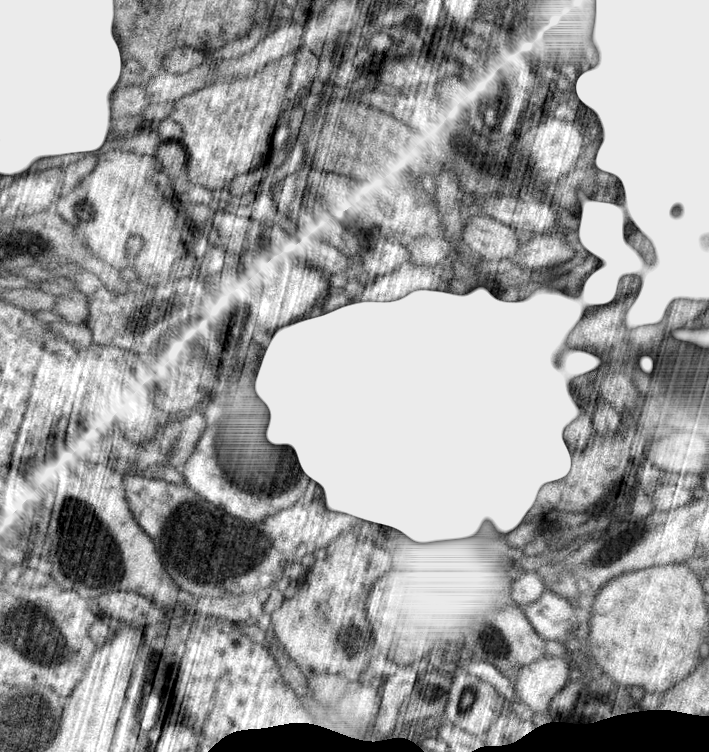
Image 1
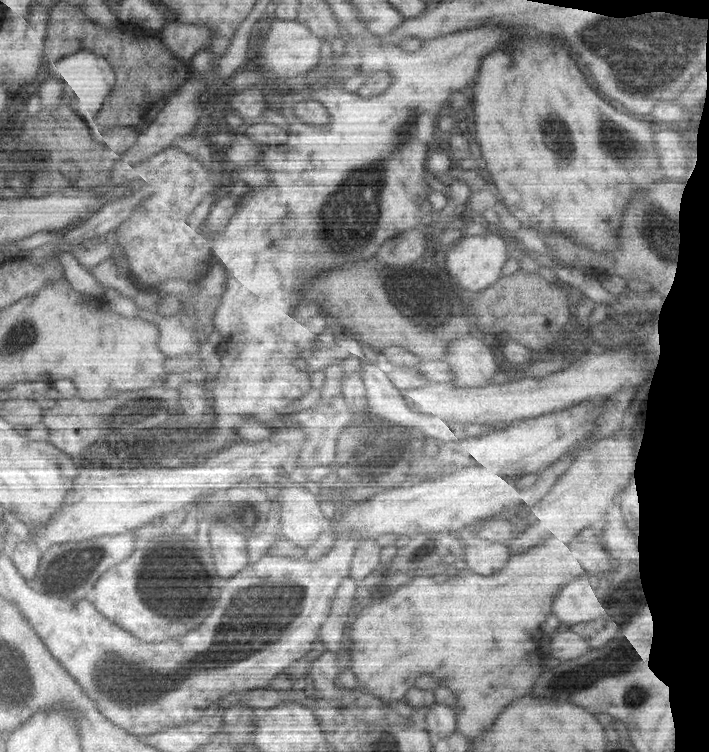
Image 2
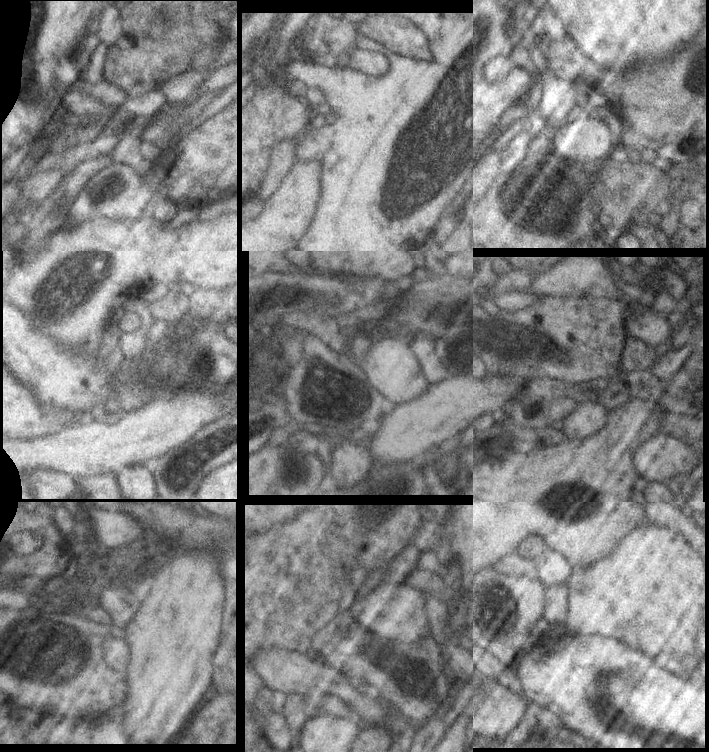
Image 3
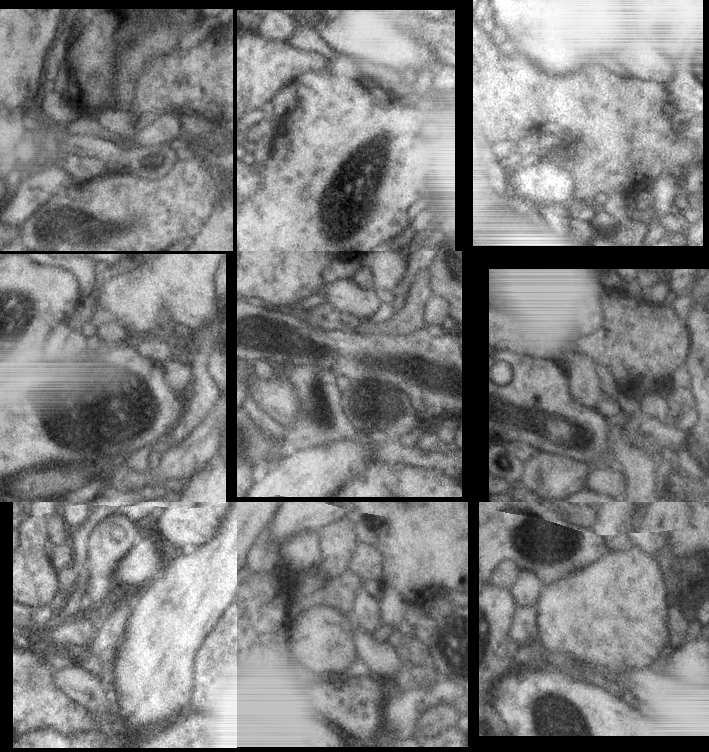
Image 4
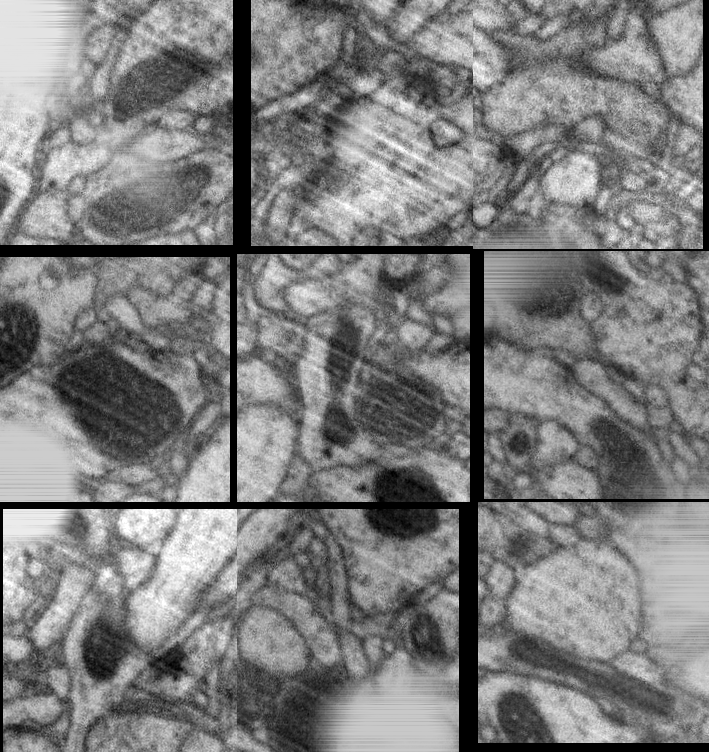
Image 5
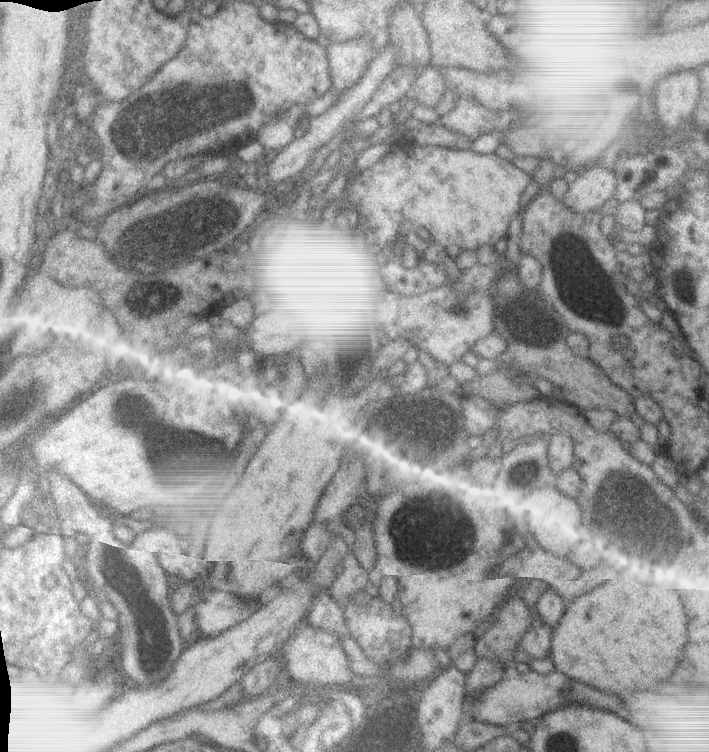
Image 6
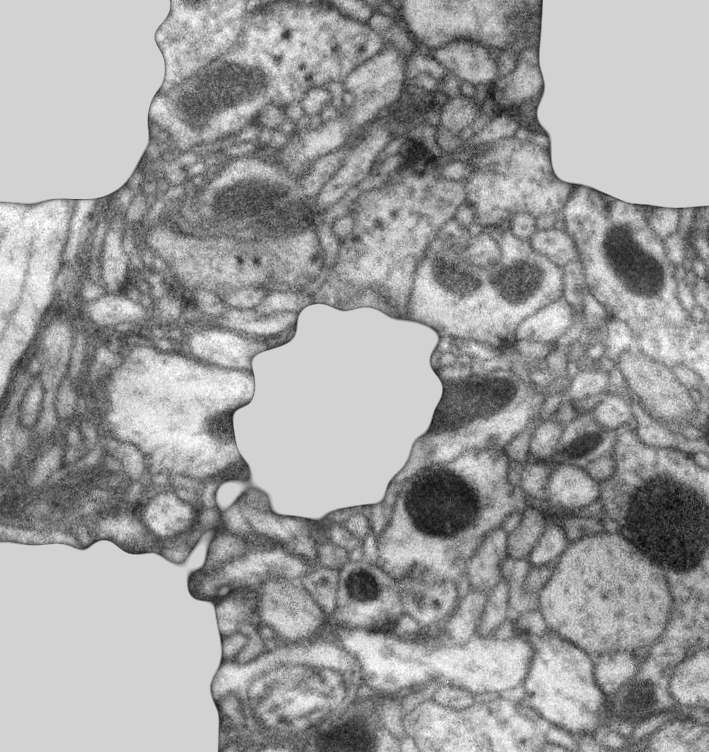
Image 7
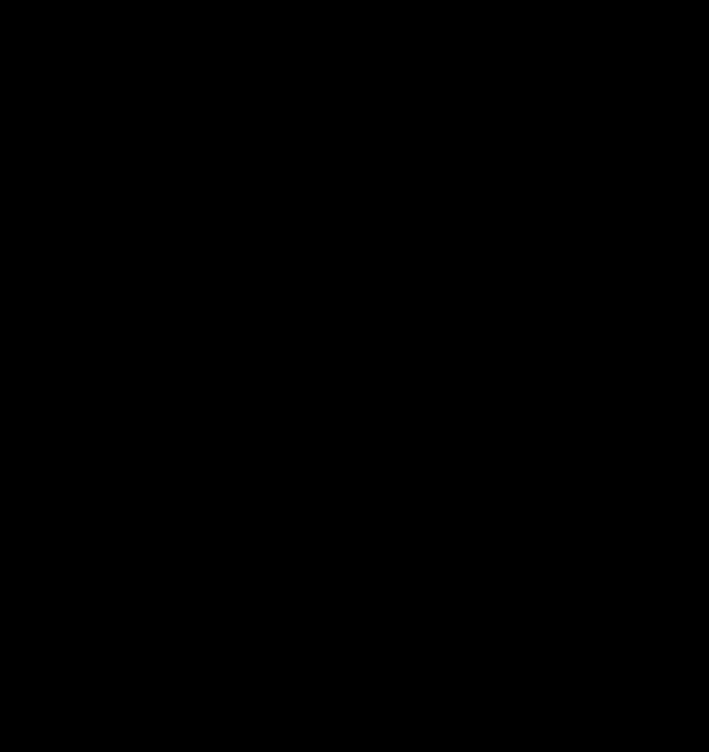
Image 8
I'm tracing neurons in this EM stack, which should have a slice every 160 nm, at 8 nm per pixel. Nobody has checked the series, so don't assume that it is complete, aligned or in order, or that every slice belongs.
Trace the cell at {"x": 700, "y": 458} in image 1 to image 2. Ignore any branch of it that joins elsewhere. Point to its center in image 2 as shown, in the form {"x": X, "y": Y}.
{"x": 578, "y": 602}

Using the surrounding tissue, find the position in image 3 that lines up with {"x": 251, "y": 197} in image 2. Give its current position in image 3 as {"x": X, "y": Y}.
{"x": 352, "y": 122}

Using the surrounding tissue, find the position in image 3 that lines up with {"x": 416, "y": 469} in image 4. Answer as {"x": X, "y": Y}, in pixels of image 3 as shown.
{"x": 481, "y": 433}

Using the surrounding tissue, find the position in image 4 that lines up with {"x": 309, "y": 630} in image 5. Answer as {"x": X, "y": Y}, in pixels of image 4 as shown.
{"x": 334, "y": 617}

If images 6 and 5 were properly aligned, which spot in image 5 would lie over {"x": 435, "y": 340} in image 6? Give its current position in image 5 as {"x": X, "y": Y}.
{"x": 428, "y": 313}

